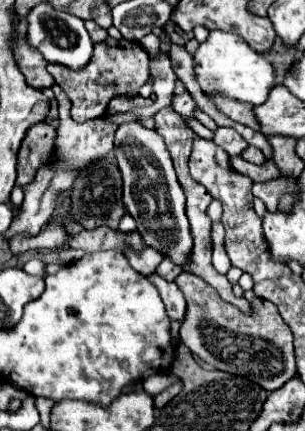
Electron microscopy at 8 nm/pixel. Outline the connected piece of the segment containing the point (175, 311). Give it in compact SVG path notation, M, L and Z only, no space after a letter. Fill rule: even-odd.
M151 273L147 279L159 289L161 299L163 299L163 303L167 307L167 315L171 319L181 321L183 315L185 315L185 299L183 299L181 289L175 283L169 283L169 281L161 279L161 275L157 275L157 273Z

